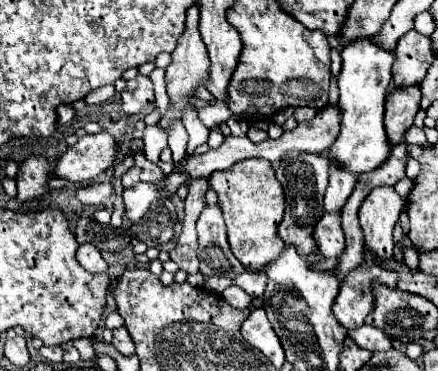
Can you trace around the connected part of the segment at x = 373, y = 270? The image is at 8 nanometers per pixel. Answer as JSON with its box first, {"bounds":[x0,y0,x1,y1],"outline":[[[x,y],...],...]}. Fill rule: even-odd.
{"bounds":[332,262,398,330],"outline":[[[364,262],[360,268],[356,268],[356,272],[346,276],[332,308],[336,320],[346,330],[360,328],[364,324],[364,318],[372,308],[372,292],[370,292],[372,280],[378,280],[388,288],[394,288],[398,276],[386,272],[384,268],[378,268],[374,262]]]}

